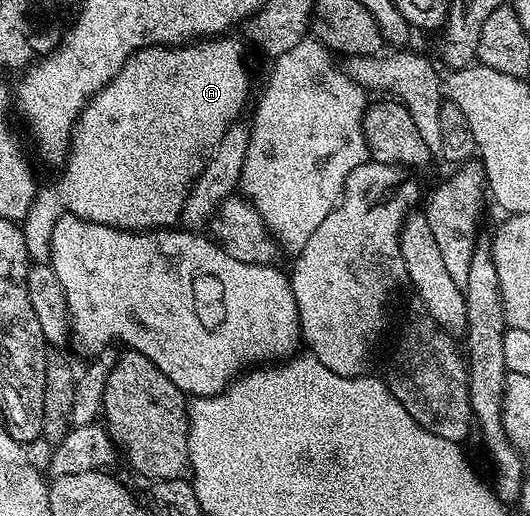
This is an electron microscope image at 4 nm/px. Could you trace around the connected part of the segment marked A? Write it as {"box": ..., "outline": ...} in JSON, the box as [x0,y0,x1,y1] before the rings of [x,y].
{"box":[60,39,248,231],"outline":[[[204,39],[179,47],[149,45],[138,50],[116,78],[92,96],[76,120],[70,152],[62,165],[60,205],[65,214],[125,231],[155,231],[179,222],[183,203],[205,158],[243,114],[240,112],[248,101],[248,73],[240,49],[224,40],[228,39]]]}

